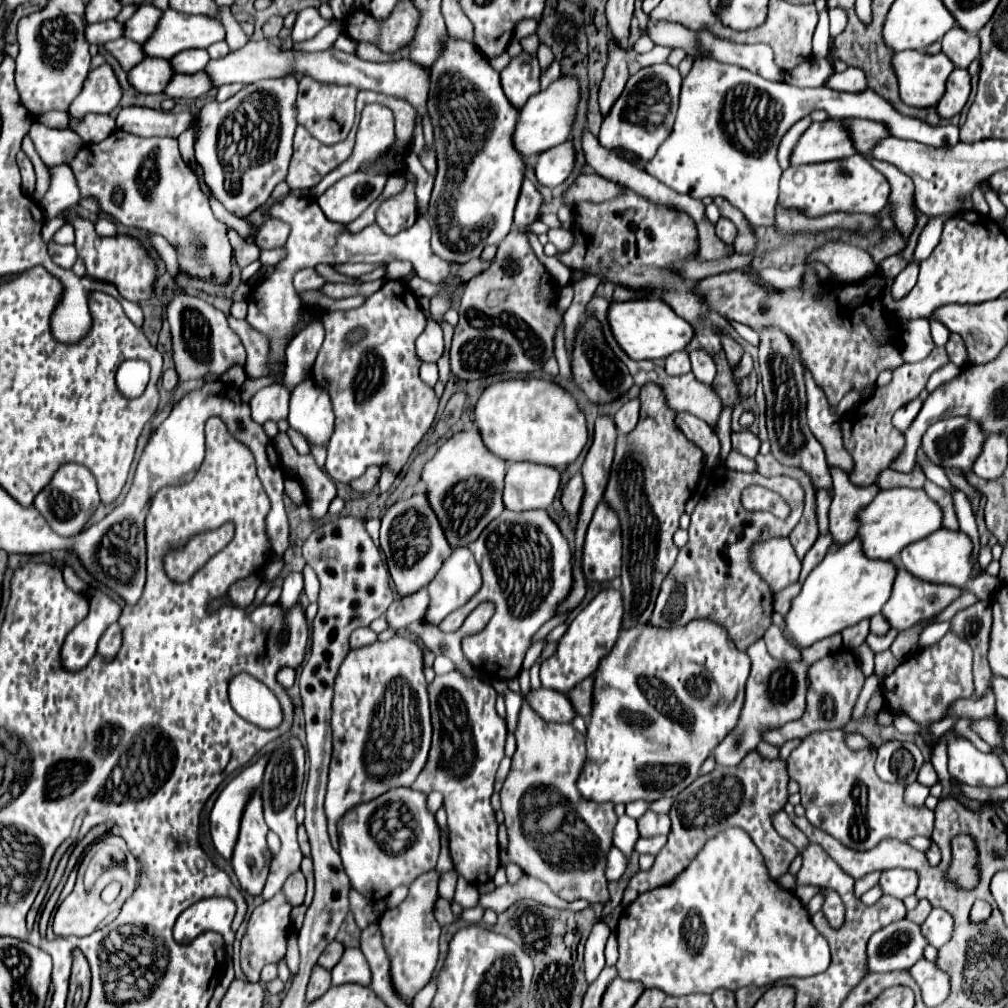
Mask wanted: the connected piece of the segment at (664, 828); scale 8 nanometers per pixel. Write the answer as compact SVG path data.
M647 811L641 819L637 819L641 837L655 837L655 835L667 835L671 829L671 821L667 815L659 815L655 811Z

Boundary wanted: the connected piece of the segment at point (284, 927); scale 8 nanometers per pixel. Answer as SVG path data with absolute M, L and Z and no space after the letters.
M281 891L273 899L253 909L249 923L247 923L247 931L241 939L241 969L251 983L259 981L259 973L267 963L277 963L279 959L285 957L287 937L291 931L291 909L293 905L285 901L285 893Z

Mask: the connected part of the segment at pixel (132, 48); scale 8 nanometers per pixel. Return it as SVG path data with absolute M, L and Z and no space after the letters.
M117 39L117 41L109 41L103 45L105 51L109 51L117 61L119 65L129 71L133 65L137 65L141 59L143 59L143 51L141 51L141 45L135 43L135 41L129 41L129 39Z

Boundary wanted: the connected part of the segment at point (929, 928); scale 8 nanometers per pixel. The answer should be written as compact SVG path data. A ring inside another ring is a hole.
M933 909L927 921L921 925L921 931L925 933L925 939L933 947L941 947L951 939L953 933L953 919L943 909Z

